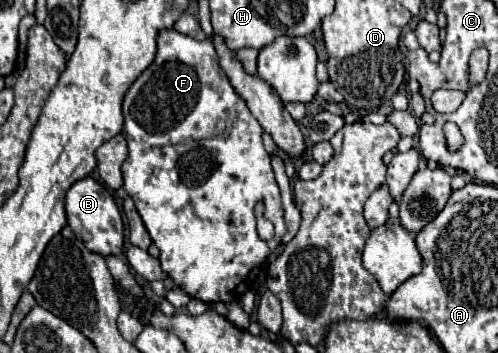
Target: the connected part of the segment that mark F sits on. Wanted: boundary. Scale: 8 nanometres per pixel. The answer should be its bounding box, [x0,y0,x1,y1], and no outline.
[123,29,287,303]

